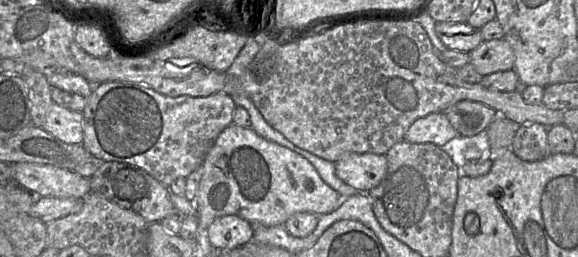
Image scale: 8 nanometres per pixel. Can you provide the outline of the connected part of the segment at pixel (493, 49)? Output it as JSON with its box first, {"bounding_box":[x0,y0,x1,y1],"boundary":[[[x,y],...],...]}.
{"bounding_box":[469,39,515,75],"boundary":[[[504,39],[483,40],[469,52],[470,64],[482,75],[513,69],[515,55]]]}

